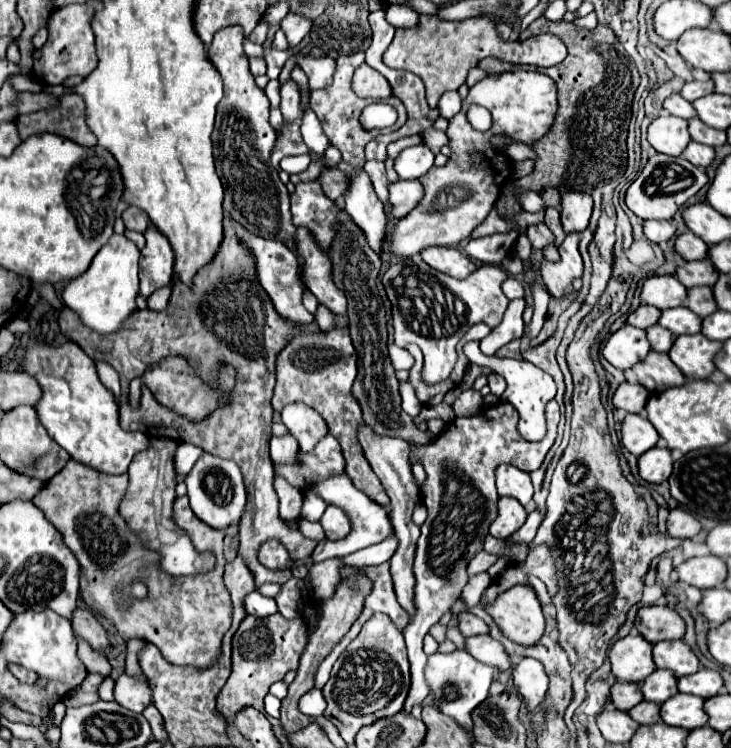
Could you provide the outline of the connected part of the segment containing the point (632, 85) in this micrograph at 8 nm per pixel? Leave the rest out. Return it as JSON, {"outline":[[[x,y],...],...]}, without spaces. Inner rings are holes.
{"outline":[[[535,19],[523,33],[519,39],[529,39],[537,33],[553,33],[557,35],[569,49],[569,55],[565,57],[563,63],[555,65],[555,67],[533,67],[539,73],[549,75],[559,89],[559,109],[557,109],[557,117],[555,123],[551,125],[551,129],[535,141],[533,151],[537,153],[535,161],[535,169],[527,175],[515,181],[517,187],[523,189],[531,189],[535,193],[539,193],[541,189],[545,189],[547,185],[557,187],[559,191],[591,191],[593,187],[597,187],[601,181],[611,181],[617,179],[625,173],[627,169],[627,127],[629,127],[629,119],[631,119],[631,101],[635,95],[635,89],[639,85],[639,73],[637,73],[637,65],[633,63],[633,59],[629,59],[627,51],[621,47],[617,35],[605,27],[605,25],[597,25],[593,31],[579,31],[573,23],[565,23],[565,21],[547,21],[547,19]],[[599,45],[607,45],[607,59],[597,51]]]}

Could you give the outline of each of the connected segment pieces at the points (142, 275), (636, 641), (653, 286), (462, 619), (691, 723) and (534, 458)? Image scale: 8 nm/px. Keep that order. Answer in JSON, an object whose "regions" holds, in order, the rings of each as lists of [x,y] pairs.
{"regions":[[[[149,227],[145,231],[145,239],[147,245],[141,251],[139,279],[141,279],[141,295],[147,299],[155,289],[171,283],[173,255],[169,241],[155,227]]],[[[629,633],[627,637],[613,643],[609,649],[611,671],[619,681],[639,683],[647,675],[651,675],[657,667],[651,657],[651,643],[647,643],[641,635]]],[[[653,275],[645,279],[641,287],[641,303],[657,309],[669,309],[685,305],[687,289],[677,281],[675,275]]],[[[463,611],[459,613],[459,631],[463,633],[463,637],[471,637],[471,635],[481,635],[481,633],[487,633],[489,627],[483,619],[479,619],[477,615],[469,613],[469,611]]],[[[677,693],[673,699],[667,699],[661,705],[661,719],[671,727],[697,729],[707,723],[707,715],[703,711],[703,699],[695,695]]],[[[551,401],[547,407],[547,435],[543,441],[529,443],[517,433],[517,411],[511,403],[497,403],[493,407],[485,407],[481,413],[475,417],[463,417],[457,419],[455,423],[449,423],[449,427],[431,443],[427,445],[413,445],[411,443],[411,457],[413,461],[421,461],[427,473],[427,479],[421,487],[421,501],[427,507],[427,519],[421,529],[421,537],[417,541],[417,553],[415,553],[415,565],[413,573],[417,579],[415,585],[415,607],[417,613],[413,617],[413,623],[405,627],[405,643],[409,651],[409,663],[411,663],[411,689],[405,701],[403,711],[411,711],[413,705],[421,703],[429,695],[429,685],[425,681],[425,665],[427,665],[427,655],[423,651],[423,637],[429,633],[431,625],[435,625],[443,613],[451,609],[455,599],[461,595],[461,589],[467,583],[467,573],[465,567],[467,563],[475,557],[477,551],[483,549],[483,541],[487,537],[489,523],[497,515],[497,491],[495,491],[495,467],[501,463],[513,463],[521,471],[535,471],[541,467],[547,451],[551,449],[555,435],[557,435],[557,423],[559,423],[559,405],[557,401]]]]}

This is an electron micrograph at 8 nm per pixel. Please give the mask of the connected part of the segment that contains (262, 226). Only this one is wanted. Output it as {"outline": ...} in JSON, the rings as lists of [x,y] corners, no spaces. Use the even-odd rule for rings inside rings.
{"outline":[[[223,27],[215,33],[207,57],[211,65],[223,79],[225,95],[217,105],[217,119],[213,131],[213,157],[217,165],[217,175],[225,189],[223,209],[239,221],[249,233],[259,235],[271,241],[291,239],[297,247],[297,253],[305,259],[303,283],[333,313],[347,311],[347,299],[341,289],[331,279],[331,261],[317,239],[309,233],[307,227],[297,227],[289,211],[289,191],[277,177],[277,169],[271,169],[269,151],[277,139],[275,129],[269,123],[269,99],[263,89],[257,87],[249,71],[249,61],[243,51],[243,31],[241,27]]]}

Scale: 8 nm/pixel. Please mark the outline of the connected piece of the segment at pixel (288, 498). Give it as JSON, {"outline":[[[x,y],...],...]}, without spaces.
{"outline":[[[277,477],[275,479],[275,493],[279,497],[279,513],[281,519],[289,519],[295,521],[299,519],[299,511],[301,511],[301,501],[303,501],[303,493],[299,489],[295,489],[287,479]]]}

